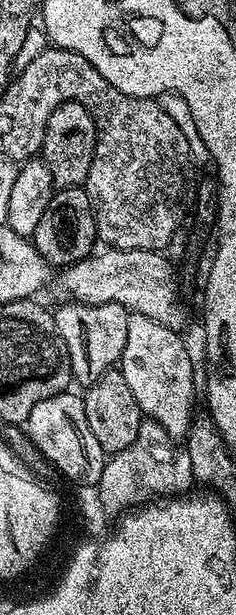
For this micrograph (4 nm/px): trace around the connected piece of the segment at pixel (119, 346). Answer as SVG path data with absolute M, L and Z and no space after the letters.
M72 300L66 306L53 310L55 328L59 328L59 336L63 344L67 344L67 356L71 360L71 372L74 379L92 379L107 370L114 369L123 356L123 344L127 344L127 320L130 311L119 304L87 304Z

